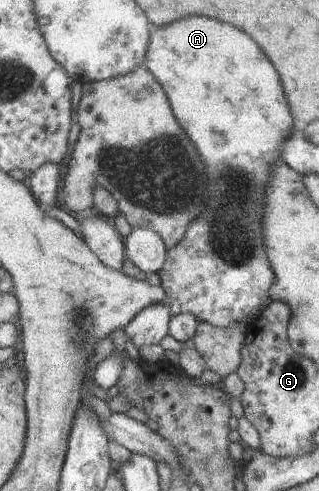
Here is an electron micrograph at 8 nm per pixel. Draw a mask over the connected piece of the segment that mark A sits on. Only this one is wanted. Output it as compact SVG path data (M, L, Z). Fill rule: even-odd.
M206 17L182 19L160 27L150 39L144 67L159 79L168 99L172 99L176 119L180 119L180 125L188 131L204 159L210 187L202 215L192 221L186 237L168 252L168 259L158 273L167 291L170 311L173 316L191 313L199 322L210 323L218 329L228 329L232 325L246 325L251 329L271 301L271 289L275 285L274 271L260 245L266 185L272 179L274 165L283 161L282 147L286 139L298 126L290 111L282 79L252 37L228 23Z

